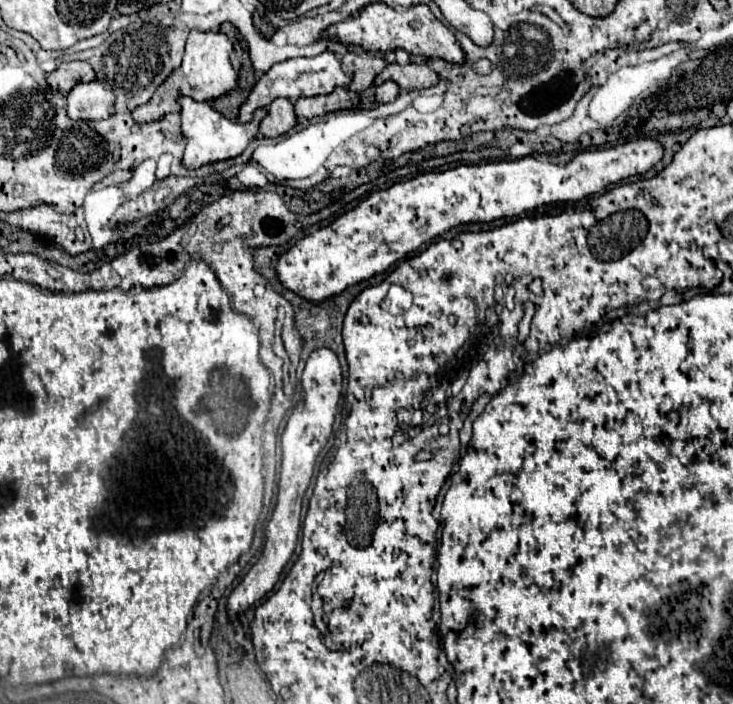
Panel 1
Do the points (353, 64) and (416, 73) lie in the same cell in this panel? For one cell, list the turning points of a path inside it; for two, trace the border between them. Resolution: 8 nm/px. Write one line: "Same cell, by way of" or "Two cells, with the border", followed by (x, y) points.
Two cells, with the border (373, 83), (374, 78), (378, 74), (380, 74), (382, 70), (384, 70), (387, 64)

